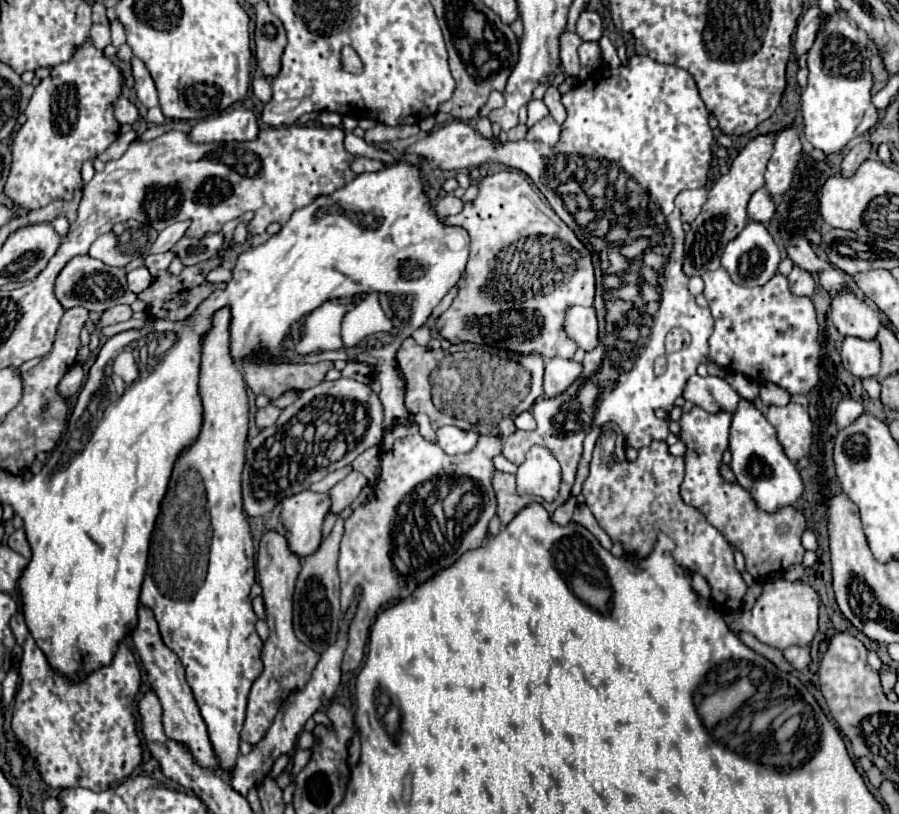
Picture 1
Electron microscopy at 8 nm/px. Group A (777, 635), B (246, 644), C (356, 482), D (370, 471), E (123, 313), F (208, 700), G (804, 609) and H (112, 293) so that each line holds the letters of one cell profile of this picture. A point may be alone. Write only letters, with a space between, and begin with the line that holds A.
A G
B F
C
D
E
H

